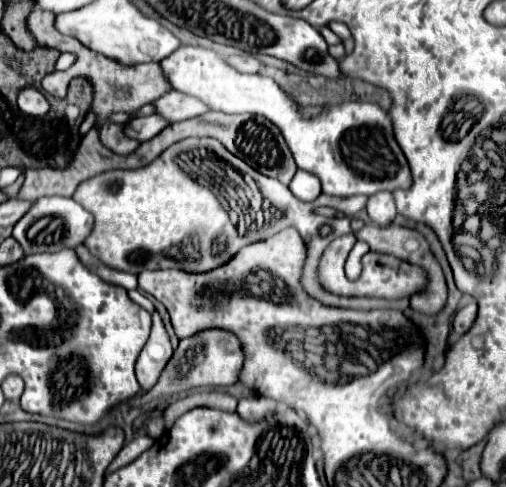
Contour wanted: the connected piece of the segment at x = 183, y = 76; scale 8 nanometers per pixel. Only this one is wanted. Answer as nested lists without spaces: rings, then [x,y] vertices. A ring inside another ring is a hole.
[[[180,46],[172,56],[160,62],[164,76],[174,90],[200,98],[210,110],[226,114],[260,114],[276,124],[296,160],[300,170],[306,170],[322,182],[322,192],[338,198],[356,194],[372,196],[380,190],[408,188],[412,182],[408,162],[394,138],[392,120],[388,112],[372,102],[344,102],[328,104],[322,114],[306,118],[288,92],[266,76],[242,74],[232,68],[220,54],[200,46]],[[390,140],[390,150],[388,150]]]

